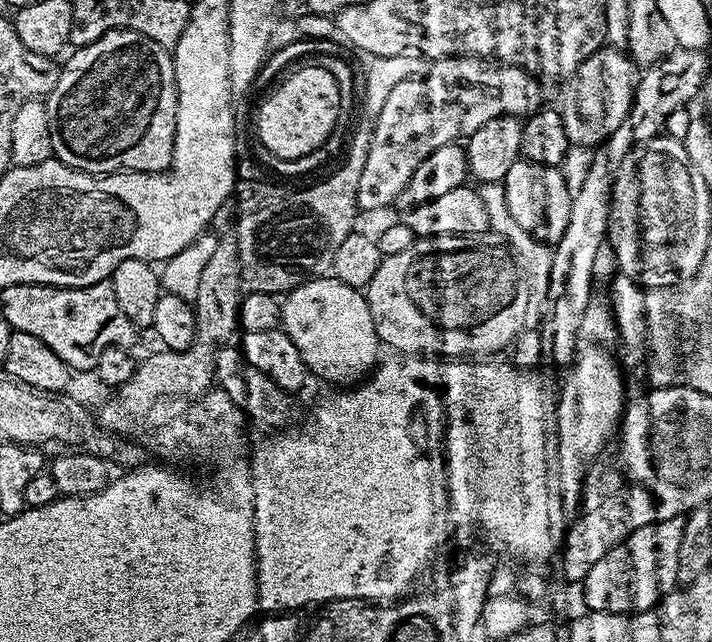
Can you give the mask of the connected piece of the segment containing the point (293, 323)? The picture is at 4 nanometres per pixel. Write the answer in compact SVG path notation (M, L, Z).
M331 274L308 280L287 293L280 306L280 323L290 342L298 346L309 373L336 384L332 386L351 385L367 377L378 363L376 355L382 345L374 330L374 318L370 318L367 295Z

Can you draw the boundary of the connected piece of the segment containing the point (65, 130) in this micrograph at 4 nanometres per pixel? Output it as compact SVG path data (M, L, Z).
M118 28L71 54L68 61L63 61L58 82L46 97L53 157L80 172L93 174L165 171L172 163L176 137L172 52L142 34Z

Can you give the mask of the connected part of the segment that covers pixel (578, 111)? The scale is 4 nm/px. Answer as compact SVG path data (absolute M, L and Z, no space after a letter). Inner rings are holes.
M605 46L586 58L586 62L582 62L563 85L564 105L559 111L562 122L566 122L569 145L576 147L577 144L580 148L592 150L610 138L630 110L637 79L638 68L632 57L611 46Z

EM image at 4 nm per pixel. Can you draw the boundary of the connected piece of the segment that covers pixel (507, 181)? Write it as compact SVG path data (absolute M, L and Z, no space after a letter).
M521 158L514 162L514 166L510 166L510 170L506 170L506 178L502 182L506 206L514 217L514 222L518 222L522 230L548 246L555 245L556 241L562 238L570 222L573 189L568 188L568 180L562 173L560 168L535 164Z

